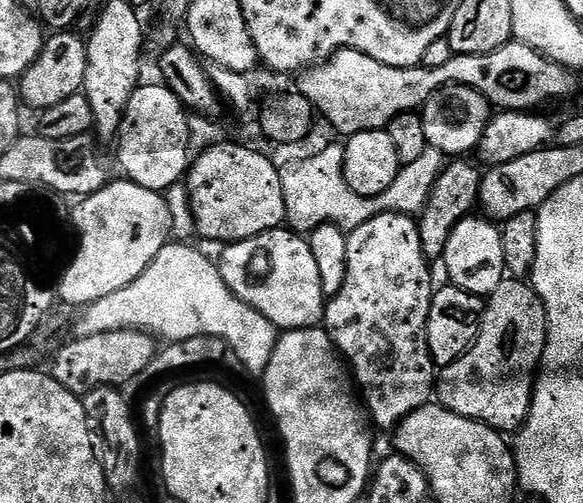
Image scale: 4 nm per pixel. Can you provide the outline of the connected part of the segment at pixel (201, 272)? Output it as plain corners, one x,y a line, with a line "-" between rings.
176,242
165,244
163,250
159,250
159,254
155,254
151,266
147,266
147,270
143,270
143,274
139,274
139,278
135,278
135,282
123,286
123,290
119,290
115,294
107,294
107,298
82,307
80,312
81,317
78,318
77,325
74,326
72,332
74,337
94,336
115,330
144,332
165,342
186,340
196,336
214,336
223,338
226,349
232,355
233,352
237,355
238,362
247,371
257,372
257,374
264,374
267,370
267,366
271,362
271,354
275,354
279,335
278,328
271,321
263,318
263,314
259,314
259,310
255,310
250,304
243,302
229,289
227,282
223,282
220,267
214,261
212,264
199,249
192,248
189,244
176,244

